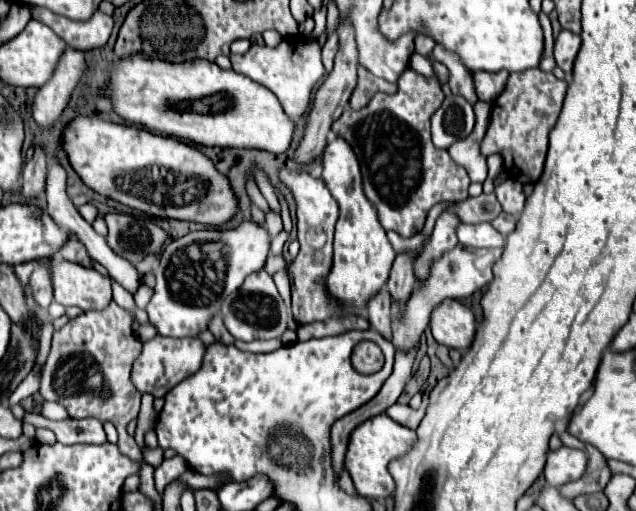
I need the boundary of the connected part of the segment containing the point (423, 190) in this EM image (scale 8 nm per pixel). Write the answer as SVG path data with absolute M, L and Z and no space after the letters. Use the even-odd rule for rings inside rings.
M407 68L397 82L395 94L377 92L361 110L345 108L333 124L333 132L343 138L359 158L363 188L367 198L377 206L379 222L385 230L395 230L403 238L411 238L423 230L433 204L443 200L461 202L469 196L469 176L465 168L455 164L447 150L435 148L431 142L429 120L441 102L443 90L437 78L427 78Z

